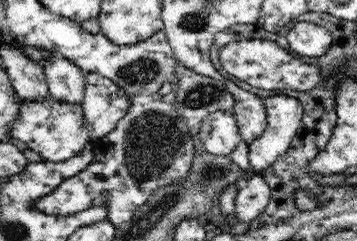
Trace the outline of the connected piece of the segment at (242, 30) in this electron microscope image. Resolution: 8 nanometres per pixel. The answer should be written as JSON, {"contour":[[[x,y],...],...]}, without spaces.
{"contour":[[[258,23],[246,25],[236,24],[235,26],[230,26],[228,29],[224,29],[224,31],[220,31],[215,35],[209,51],[213,66],[218,70],[222,70],[219,63],[219,51],[222,47],[233,41],[249,39],[272,40],[277,44],[281,44],[280,35],[278,35],[277,31],[276,33],[266,31]]]}

